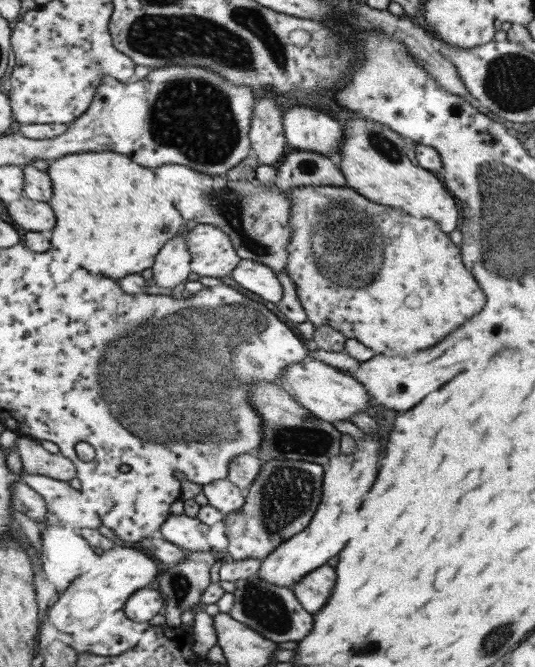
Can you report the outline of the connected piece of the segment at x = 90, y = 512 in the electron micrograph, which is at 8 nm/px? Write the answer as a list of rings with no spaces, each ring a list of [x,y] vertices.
[[[23,471],[22,480],[44,496],[50,512],[56,514],[64,526],[76,528],[100,528],[103,517],[98,508],[81,491],[72,487],[70,481],[58,480],[44,474],[30,474]]]

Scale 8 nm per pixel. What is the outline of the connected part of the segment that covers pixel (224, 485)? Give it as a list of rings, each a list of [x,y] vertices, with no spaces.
[[[220,479],[203,488],[212,506],[226,516],[240,511],[247,502],[247,495],[232,479]]]

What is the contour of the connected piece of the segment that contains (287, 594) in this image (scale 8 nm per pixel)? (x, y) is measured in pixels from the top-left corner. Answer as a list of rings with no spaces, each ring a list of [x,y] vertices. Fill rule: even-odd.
[[[261,574],[252,575],[247,579],[235,582],[237,589],[233,592],[235,603],[231,608],[231,615],[244,624],[251,625],[264,636],[274,642],[292,642],[304,640],[314,630],[315,615],[302,604],[294,589],[270,583]]]

